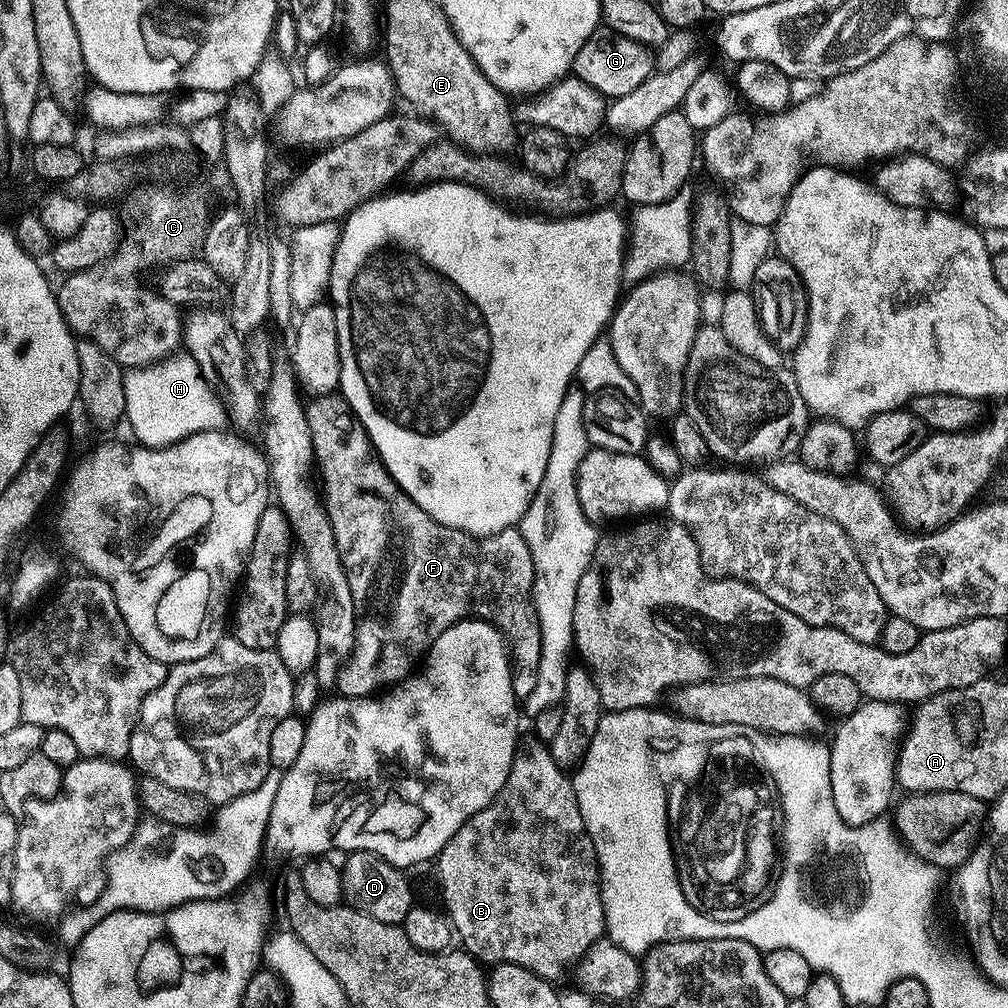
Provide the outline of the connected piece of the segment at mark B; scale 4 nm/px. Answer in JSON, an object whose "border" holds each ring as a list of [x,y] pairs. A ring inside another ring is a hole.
{"border":[[[531,738],[532,740],[528,740],[519,745],[517,747],[516,753],[514,754],[514,758],[512,759],[512,765],[510,766],[510,774],[506,774],[506,786],[502,786],[502,790],[497,796],[493,797],[490,802],[490,806],[486,806],[482,810],[478,810],[478,814],[474,814],[473,816],[467,817],[464,823],[457,827],[456,831],[449,835],[448,841],[446,842],[446,846],[441,848],[440,854],[438,857],[438,863],[440,863],[440,886],[444,890],[444,902],[448,906],[446,909],[446,915],[454,929],[455,935],[458,937],[459,943],[460,940],[462,943],[463,951],[467,952],[468,955],[476,957],[477,961],[481,965],[484,966],[495,966],[497,964],[517,964],[518,966],[522,966],[526,970],[530,970],[534,974],[538,974],[543,980],[549,982],[556,982],[556,979],[559,978],[560,974],[564,970],[564,966],[566,963],[574,962],[578,960],[581,956],[583,956],[591,944],[601,939],[605,935],[606,929],[604,926],[604,899],[602,898],[602,894],[600,893],[600,863],[598,862],[598,858],[596,857],[596,851],[594,850],[594,842],[590,838],[590,834],[586,830],[586,826],[584,825],[584,819],[582,818],[582,810],[578,810],[578,798],[574,794],[574,790],[572,789],[572,781],[570,779],[569,773],[560,769],[557,764],[554,762],[554,758],[552,757],[552,749],[549,747],[545,741],[539,738]]]}

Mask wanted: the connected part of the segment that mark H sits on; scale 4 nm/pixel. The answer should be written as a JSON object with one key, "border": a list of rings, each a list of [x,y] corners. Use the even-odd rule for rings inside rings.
{"border":[[[169,354],[152,364],[140,368],[129,368],[124,373],[124,389],[126,390],[126,424],[132,427],[139,443],[146,448],[165,448],[167,444],[177,444],[182,438],[193,436],[196,432],[220,430],[229,423],[224,401],[217,389],[206,382],[206,378],[198,370],[198,362],[187,354]]]}

